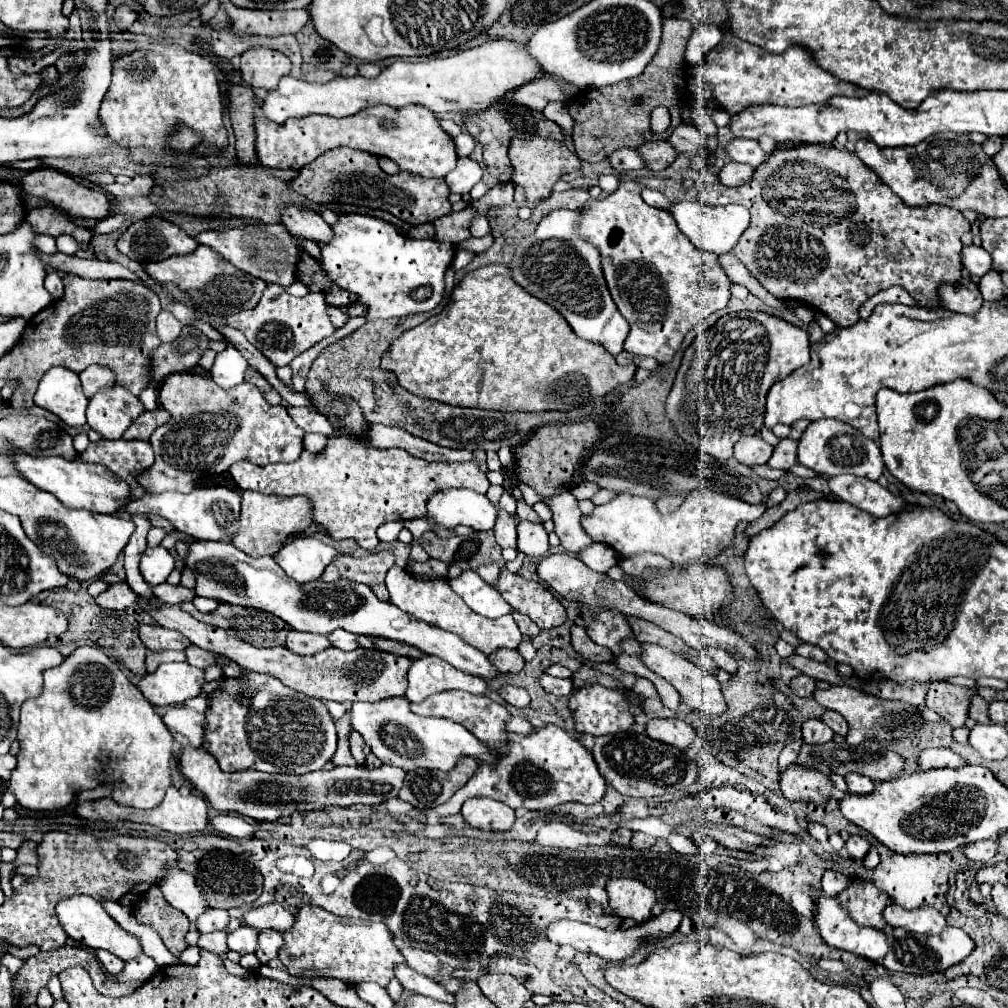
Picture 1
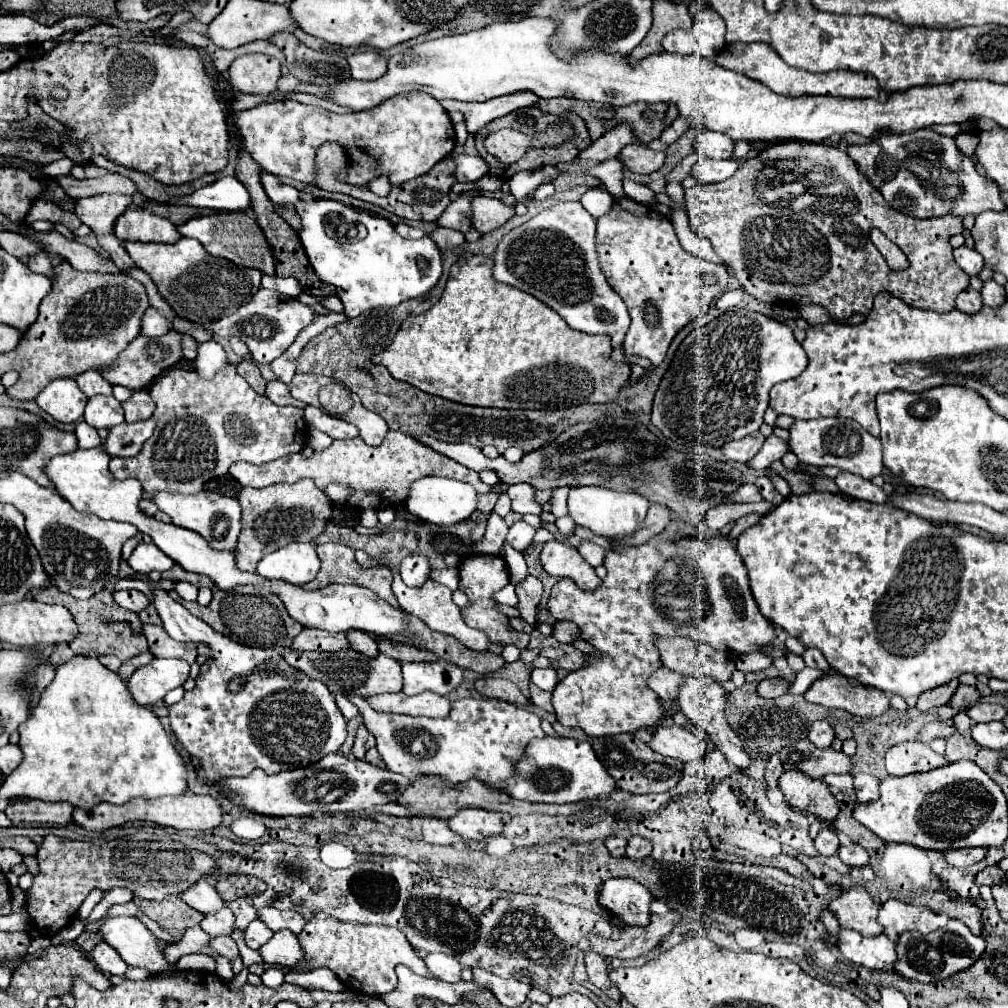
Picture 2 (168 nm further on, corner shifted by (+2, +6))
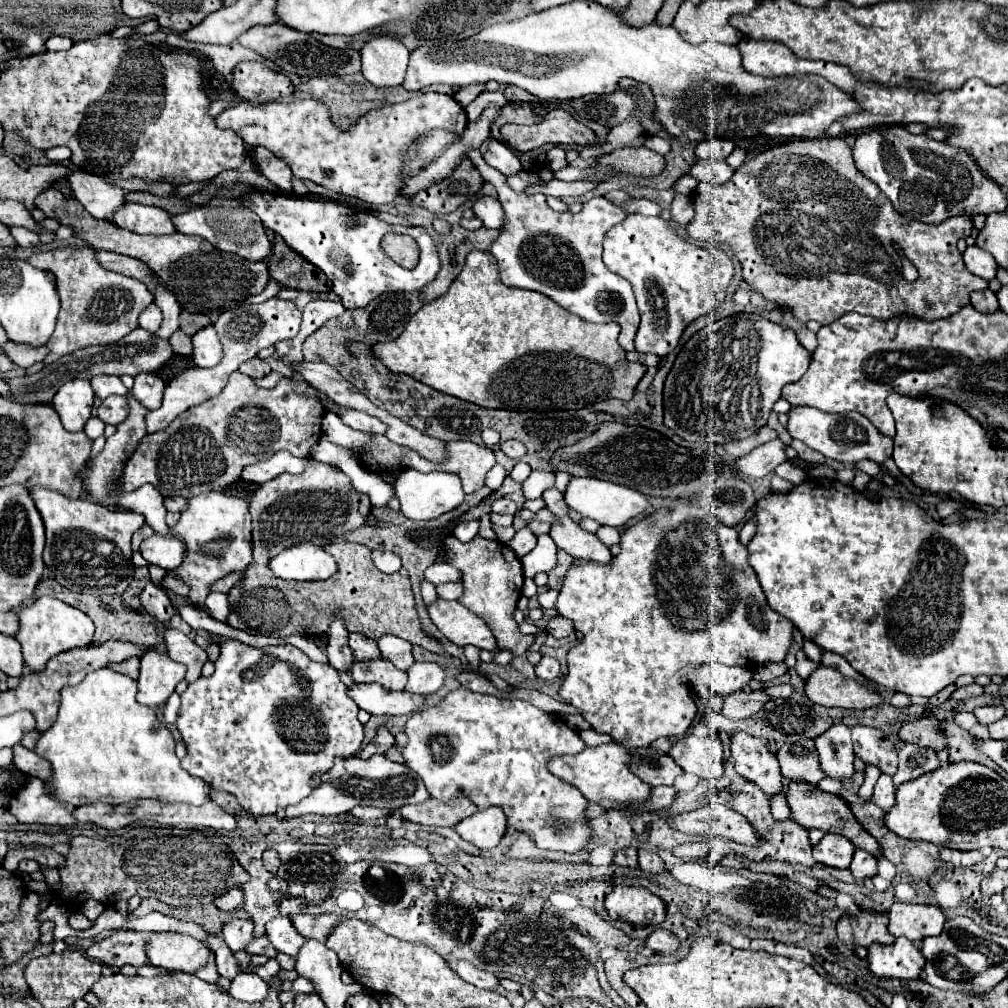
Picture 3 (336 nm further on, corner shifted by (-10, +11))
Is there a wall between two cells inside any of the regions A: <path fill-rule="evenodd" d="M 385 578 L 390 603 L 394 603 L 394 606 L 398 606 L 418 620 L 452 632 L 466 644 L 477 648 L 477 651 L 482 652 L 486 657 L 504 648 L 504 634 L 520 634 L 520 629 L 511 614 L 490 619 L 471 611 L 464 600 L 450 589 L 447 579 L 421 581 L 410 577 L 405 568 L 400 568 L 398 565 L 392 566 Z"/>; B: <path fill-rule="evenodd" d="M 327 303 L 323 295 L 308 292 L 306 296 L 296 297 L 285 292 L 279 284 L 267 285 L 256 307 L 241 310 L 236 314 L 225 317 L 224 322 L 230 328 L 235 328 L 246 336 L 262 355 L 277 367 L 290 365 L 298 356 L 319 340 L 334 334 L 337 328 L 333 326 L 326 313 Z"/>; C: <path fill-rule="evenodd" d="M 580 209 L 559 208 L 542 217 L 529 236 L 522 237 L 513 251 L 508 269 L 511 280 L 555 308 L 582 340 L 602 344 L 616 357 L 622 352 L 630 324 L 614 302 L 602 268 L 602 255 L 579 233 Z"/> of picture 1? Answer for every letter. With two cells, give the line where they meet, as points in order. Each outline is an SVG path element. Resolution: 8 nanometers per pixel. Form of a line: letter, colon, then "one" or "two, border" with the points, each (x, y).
A: one
B: one
C: one

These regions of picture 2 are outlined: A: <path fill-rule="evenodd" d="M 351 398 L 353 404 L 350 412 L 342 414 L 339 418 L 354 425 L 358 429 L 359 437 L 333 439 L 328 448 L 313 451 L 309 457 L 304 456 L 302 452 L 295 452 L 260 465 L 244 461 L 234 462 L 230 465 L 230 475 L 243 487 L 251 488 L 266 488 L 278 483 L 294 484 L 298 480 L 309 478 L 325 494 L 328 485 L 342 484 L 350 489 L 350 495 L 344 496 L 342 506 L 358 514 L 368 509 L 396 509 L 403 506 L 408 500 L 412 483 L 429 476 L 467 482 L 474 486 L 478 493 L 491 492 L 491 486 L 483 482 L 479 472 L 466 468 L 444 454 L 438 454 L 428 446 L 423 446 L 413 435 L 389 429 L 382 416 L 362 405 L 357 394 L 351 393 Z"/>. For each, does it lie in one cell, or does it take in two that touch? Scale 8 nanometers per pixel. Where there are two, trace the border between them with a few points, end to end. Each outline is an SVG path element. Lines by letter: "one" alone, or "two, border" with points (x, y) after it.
A: two, border (389, 429), (377, 445), (368, 444), (358, 437)

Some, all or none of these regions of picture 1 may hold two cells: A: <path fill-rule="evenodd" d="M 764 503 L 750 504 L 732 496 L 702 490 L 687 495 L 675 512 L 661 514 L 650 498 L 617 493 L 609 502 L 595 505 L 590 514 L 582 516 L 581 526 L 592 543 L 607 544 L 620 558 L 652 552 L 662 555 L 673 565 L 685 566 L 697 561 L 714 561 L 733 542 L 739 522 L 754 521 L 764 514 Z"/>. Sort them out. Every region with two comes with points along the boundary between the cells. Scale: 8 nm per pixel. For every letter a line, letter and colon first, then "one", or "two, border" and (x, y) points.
A: one

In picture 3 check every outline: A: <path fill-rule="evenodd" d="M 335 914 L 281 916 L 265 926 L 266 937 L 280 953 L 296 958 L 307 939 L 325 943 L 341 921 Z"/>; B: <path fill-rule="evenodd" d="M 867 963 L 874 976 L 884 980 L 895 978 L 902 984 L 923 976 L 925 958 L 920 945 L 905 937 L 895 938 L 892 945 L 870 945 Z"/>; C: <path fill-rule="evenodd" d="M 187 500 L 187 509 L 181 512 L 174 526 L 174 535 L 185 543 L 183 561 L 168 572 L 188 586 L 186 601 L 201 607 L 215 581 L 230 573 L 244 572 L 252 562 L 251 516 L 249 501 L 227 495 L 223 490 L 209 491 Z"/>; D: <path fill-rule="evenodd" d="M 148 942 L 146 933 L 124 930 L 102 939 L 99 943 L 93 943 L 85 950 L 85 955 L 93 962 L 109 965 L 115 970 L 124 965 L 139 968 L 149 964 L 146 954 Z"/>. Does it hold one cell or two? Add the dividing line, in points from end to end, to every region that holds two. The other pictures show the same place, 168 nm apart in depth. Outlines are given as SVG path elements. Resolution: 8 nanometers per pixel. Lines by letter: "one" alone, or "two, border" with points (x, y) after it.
A: two, border (290, 916), (289, 919), (295, 929), (306, 939)
B: one
C: one
D: one

